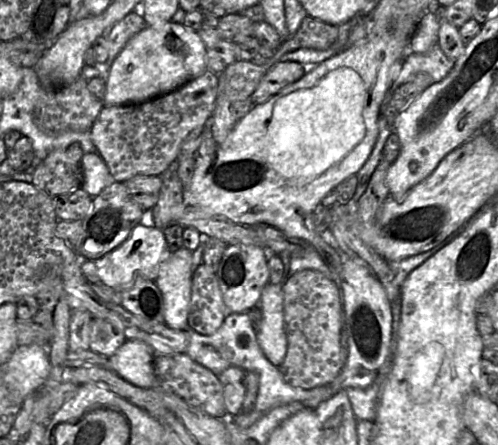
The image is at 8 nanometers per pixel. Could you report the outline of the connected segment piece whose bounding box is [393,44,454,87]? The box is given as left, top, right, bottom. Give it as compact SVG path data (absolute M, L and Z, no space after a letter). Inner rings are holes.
M437 44L424 54L408 52L393 87L401 86L418 73L427 73L434 83L439 82L447 76L453 64Z

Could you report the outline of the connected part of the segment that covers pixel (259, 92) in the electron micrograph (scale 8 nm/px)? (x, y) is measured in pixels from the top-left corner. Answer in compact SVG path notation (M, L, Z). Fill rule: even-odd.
M297 62L275 64L260 80L250 99L253 105L264 103L305 74L305 67Z

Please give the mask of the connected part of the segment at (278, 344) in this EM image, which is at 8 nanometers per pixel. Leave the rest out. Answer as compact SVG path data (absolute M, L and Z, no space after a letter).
M268 283L262 291L259 308L262 314L257 332L259 346L267 359L280 367L288 351L283 285Z

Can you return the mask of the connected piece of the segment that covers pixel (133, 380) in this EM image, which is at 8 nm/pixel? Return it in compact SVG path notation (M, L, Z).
M126 340L108 358L112 370L130 384L144 389L154 388L158 378L154 368L155 354L144 342Z

